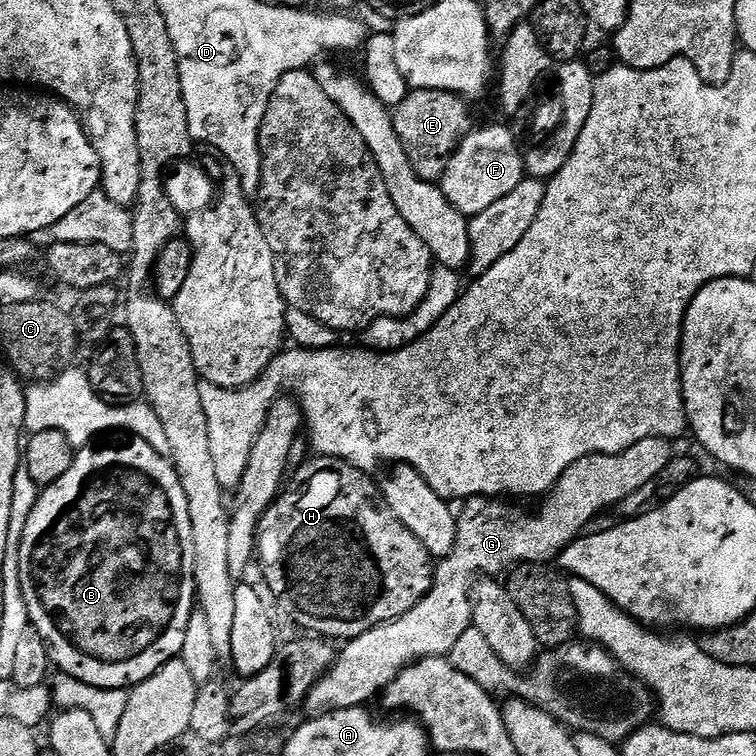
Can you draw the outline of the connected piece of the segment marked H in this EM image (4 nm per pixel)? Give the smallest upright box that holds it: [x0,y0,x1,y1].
[258,455,434,642]

